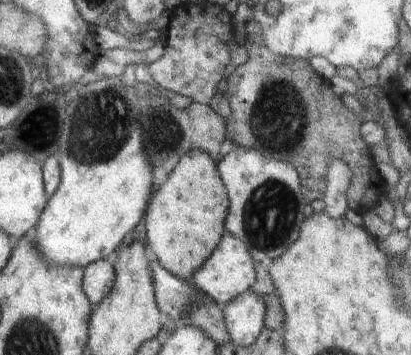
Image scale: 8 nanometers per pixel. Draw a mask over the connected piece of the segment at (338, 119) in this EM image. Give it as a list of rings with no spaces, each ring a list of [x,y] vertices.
[[[252,19],[245,21],[247,36],[244,47],[250,59],[249,62],[237,66],[237,71],[227,79],[224,96],[231,107],[231,115],[225,119],[228,138],[239,147],[259,151],[269,158],[290,162],[300,176],[305,200],[315,205],[323,198],[327,186],[329,162],[335,158],[345,162],[353,173],[350,188],[346,191],[349,209],[364,215],[377,205],[380,197],[386,196],[388,186],[372,159],[369,146],[361,138],[362,117],[343,104],[340,97],[331,90],[329,80],[317,74],[307,59],[295,59],[271,53],[265,46],[259,23]]]

